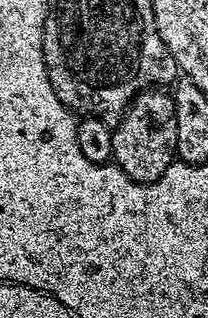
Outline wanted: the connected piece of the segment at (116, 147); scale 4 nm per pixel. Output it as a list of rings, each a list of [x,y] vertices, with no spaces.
[[[161,87],[141,90],[112,126],[112,164],[118,165],[133,181],[151,183],[173,164],[176,156],[175,103],[172,92]]]

